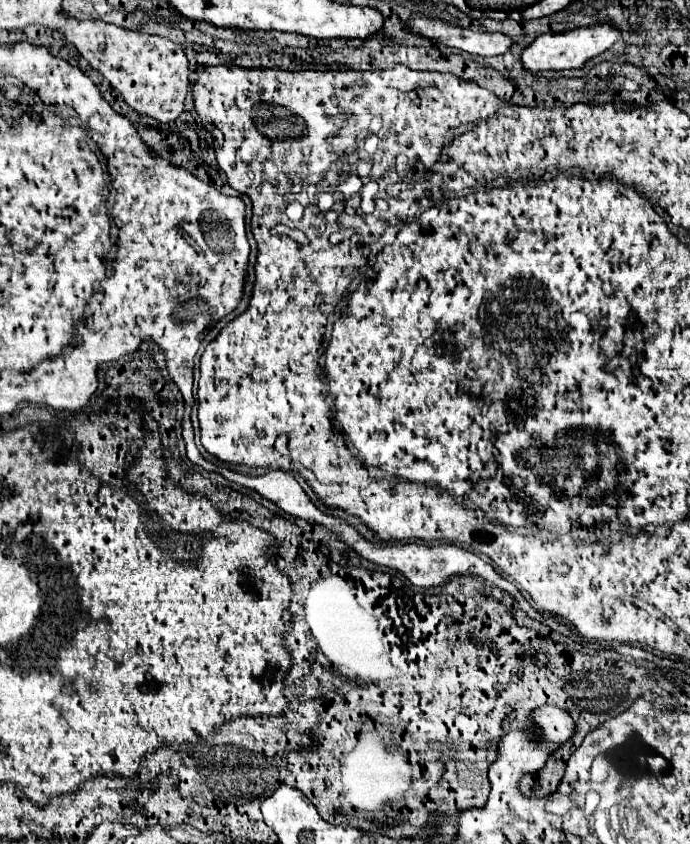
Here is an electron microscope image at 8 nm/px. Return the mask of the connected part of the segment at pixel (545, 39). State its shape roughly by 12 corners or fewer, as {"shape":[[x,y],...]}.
{"shape":[[613,25],[539,35],[523,53],[531,73],[581,69],[621,37]]}

